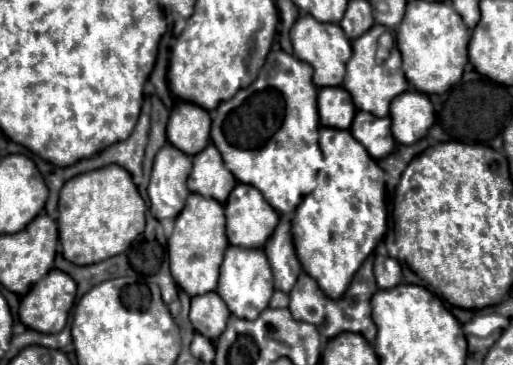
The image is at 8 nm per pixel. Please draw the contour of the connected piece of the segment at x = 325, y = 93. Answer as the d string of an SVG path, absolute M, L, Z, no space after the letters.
M338 86L338 88L320 88L318 112L320 112L322 126L346 130L354 120L356 108L350 94Z

